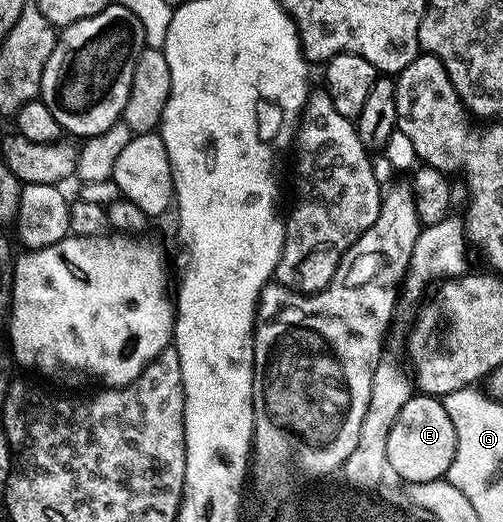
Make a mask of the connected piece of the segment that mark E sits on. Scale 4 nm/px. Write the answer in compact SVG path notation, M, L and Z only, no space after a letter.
M413 394L401 407L390 427L385 457L390 460L390 465L405 485L415 486L441 479L448 471L455 449L454 422L450 422L450 414L446 414L443 399Z

